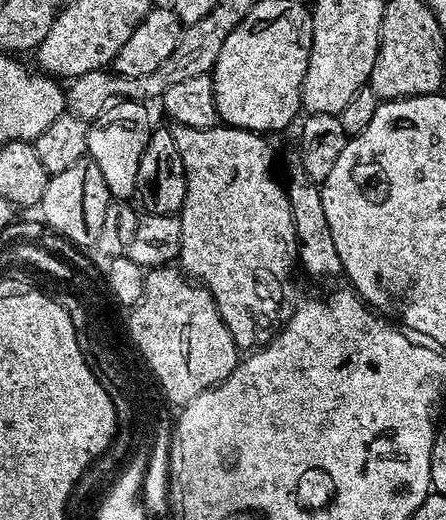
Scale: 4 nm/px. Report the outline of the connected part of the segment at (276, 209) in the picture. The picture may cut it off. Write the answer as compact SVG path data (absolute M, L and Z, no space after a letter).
M180 126L172 129L175 146L179 148L179 158L183 160L185 171L185 201L179 213L181 218L181 254L179 264L182 269L196 283L205 288L219 310L219 314L234 343L238 349L253 350L264 345L267 340L265 331L269 328L269 315L273 312L273 291L280 286L281 280L285 280L293 272L293 264L298 263L297 258L297 235L295 234L295 222L291 218L291 206L287 202L282 181L273 173L273 152L264 135L249 132L246 128L230 128L228 126L214 126L212 128L183 128Z

